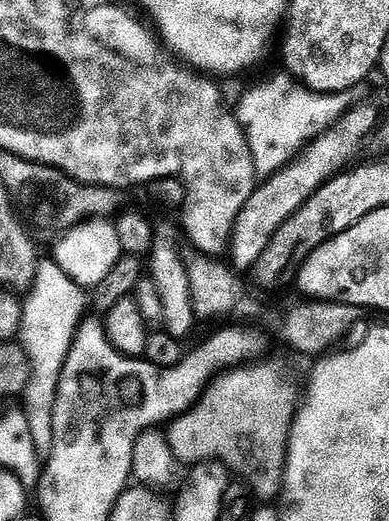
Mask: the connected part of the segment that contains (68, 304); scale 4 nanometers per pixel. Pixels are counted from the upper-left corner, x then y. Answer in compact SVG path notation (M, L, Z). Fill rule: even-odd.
M53 261L43 263L35 273L35 279L33 281L33 289L25 303L22 306L22 325L20 327L20 340L24 346L25 351L29 358L29 369L31 374L28 376L27 385L23 394L23 400L25 400L25 407L23 407L23 414L26 419L26 427L30 436L30 446L33 449L35 455L31 453L25 454L22 459L20 456L19 461L29 467L38 468L41 464L45 463L53 451L53 437L55 436L54 428L54 403L58 396L57 389L61 387L61 378L64 372L65 361L61 358L61 333L63 337L67 335L75 335L76 330L80 324L80 320L71 315L72 311L77 311L80 314L84 314L87 305L85 304L86 292L84 288L73 281L66 273L59 268Z

